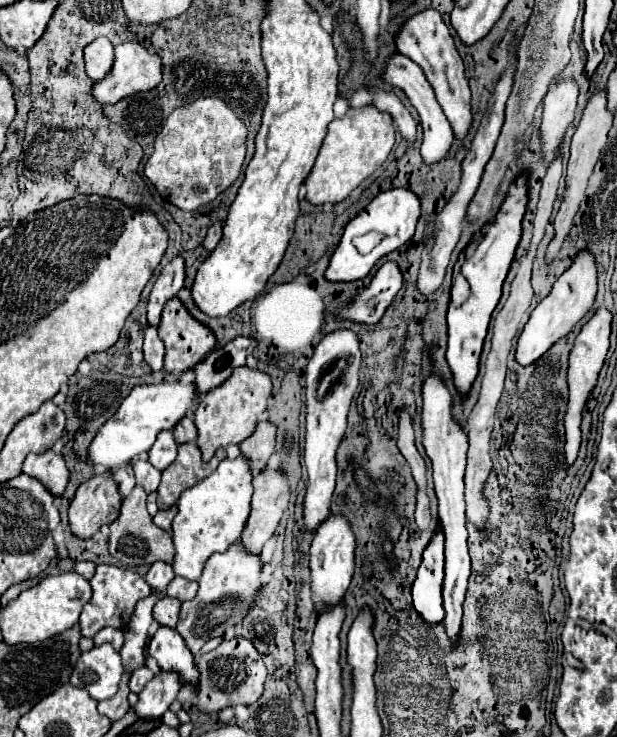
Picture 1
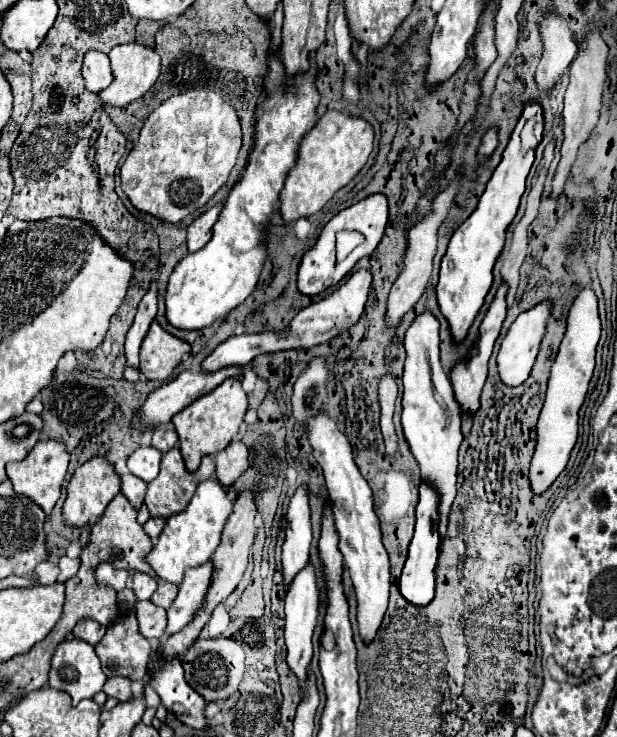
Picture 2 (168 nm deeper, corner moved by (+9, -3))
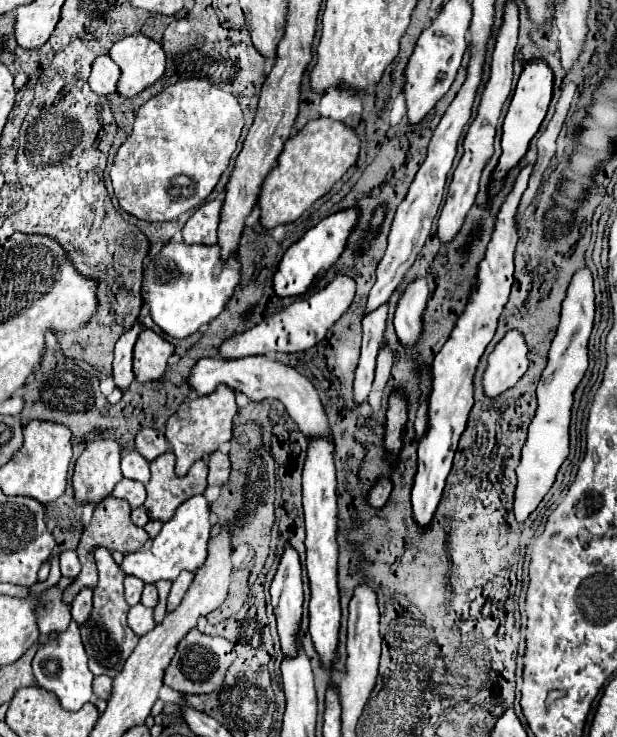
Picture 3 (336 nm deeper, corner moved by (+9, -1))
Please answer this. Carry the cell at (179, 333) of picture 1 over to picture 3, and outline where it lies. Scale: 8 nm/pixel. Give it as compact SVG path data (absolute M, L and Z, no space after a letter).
M142 330L134 346L136 380L160 380L168 368L168 358L174 354L174 344L166 342L154 330Z

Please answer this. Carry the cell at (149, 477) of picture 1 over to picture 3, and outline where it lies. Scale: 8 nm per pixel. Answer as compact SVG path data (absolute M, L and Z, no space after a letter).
M124 478L122 482L116 484L116 488L112 490L112 496L124 498L124 500L128 500L128 504L130 504L132 508L138 508L138 506L142 506L144 500L146 500L146 488L144 488L144 484L136 482L136 480Z

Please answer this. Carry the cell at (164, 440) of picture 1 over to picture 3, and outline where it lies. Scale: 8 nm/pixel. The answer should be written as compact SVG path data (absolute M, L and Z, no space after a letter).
M128 450L122 454L122 474L130 480L148 484L150 482L150 462L142 454L138 454L138 450Z

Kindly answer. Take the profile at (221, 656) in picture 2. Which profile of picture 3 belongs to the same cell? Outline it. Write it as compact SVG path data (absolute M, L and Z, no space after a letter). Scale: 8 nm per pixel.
M192 630L184 642L180 642L176 656L172 658L164 682L182 694L210 694L220 690L230 664L236 660L236 650L230 640L222 636L208 636L200 630Z

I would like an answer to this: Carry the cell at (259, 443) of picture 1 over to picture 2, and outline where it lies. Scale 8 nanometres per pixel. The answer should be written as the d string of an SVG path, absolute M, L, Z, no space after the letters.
M234 440L232 444L228 444L228 448L224 448L214 456L214 462L216 462L216 480L220 480L220 484L228 488L246 472L248 448L240 440Z

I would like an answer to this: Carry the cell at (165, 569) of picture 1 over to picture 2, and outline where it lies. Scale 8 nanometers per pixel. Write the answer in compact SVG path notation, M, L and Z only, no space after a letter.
M136 572L132 580L134 580L134 582L132 582L132 590L134 590L134 594L136 594L138 600L148 600L148 598L154 594L156 586L158 586L152 576L142 574L142 572Z

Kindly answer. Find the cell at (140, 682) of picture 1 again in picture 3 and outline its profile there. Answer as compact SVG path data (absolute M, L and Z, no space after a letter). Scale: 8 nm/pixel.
M96 676L92 686L100 698L104 698L104 700L110 698L110 694L112 694L112 678L110 676Z

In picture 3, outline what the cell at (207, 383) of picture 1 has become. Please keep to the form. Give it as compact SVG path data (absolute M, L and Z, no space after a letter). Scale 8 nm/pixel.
M340 274L324 290L320 290L304 300L296 300L294 304L290 304L282 312L278 312L270 318L264 318L260 324L256 324L254 328L246 330L242 334L234 334L234 336L226 338L220 344L220 354L224 358L246 358L252 354L304 352L326 338L326 332L344 316L344 312L354 302L354 296L356 296L354 278Z

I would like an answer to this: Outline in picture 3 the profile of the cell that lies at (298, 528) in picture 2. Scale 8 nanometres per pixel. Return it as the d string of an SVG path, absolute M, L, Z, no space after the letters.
M286 542L282 560L272 580L272 606L278 620L278 634L284 656L294 656L294 636L300 628L304 592L302 592L302 566L296 548Z

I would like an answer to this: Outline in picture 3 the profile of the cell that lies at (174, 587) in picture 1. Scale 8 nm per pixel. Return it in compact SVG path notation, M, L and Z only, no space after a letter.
M148 584L148 586L144 588L140 602L142 602L144 606L148 606L148 608L154 608L154 606L156 606L156 602L158 602L158 590L156 590L154 584Z

